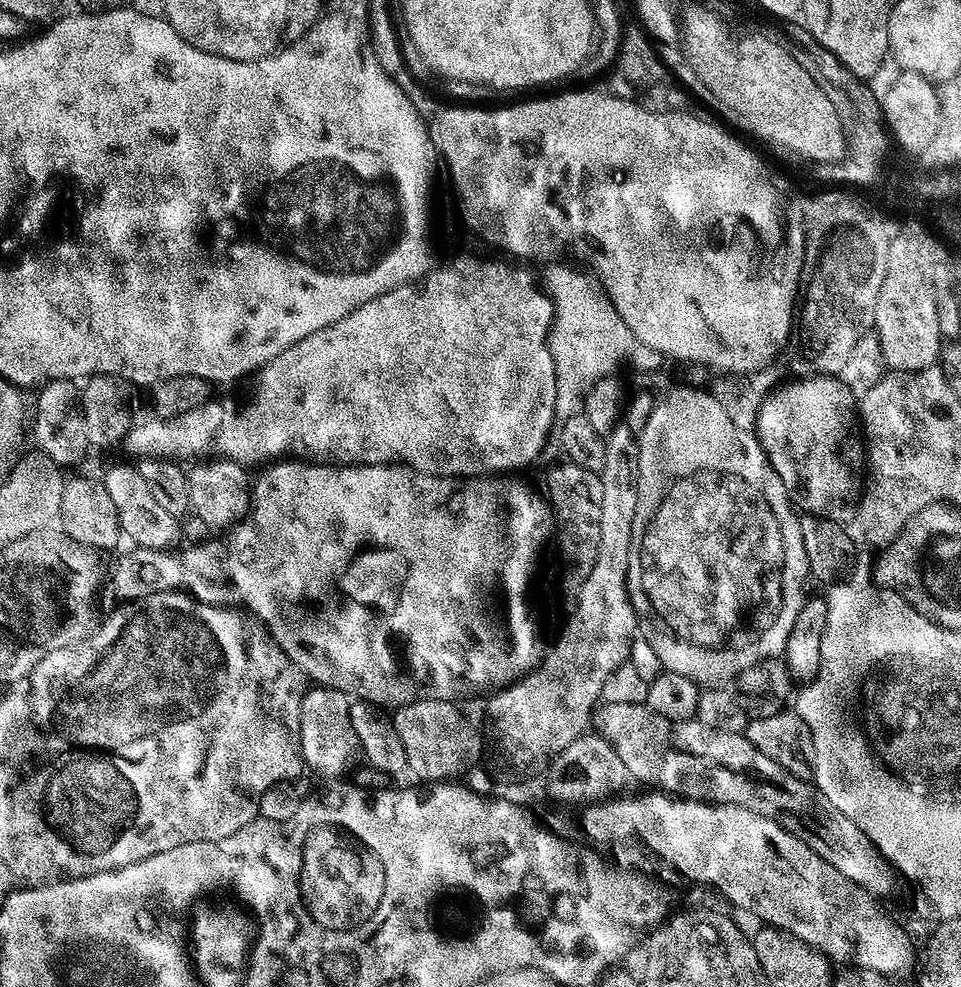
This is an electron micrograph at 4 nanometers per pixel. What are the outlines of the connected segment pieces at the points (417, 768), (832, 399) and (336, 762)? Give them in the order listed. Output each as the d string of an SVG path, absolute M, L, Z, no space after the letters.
M415 700L413 704L401 704L399 707L395 709L396 713L391 713L390 719L392 721L392 725L394 726L394 730L398 730L398 738L402 738L402 746L406 749L406 762L408 763L408 771L411 773L413 777L417 776L417 781L420 782L452 782L457 778L460 778L460 775L463 772L468 772L472 767L475 766L476 763L478 765L482 760L482 736L478 731L478 728L471 724L470 721L467 720L466 717L463 716L462 713L456 709L457 705L450 700Z
M808 374L800 379L804 380L792 380L761 399L754 435L768 455L770 466L782 478L789 500L801 513L843 521L844 511L858 499L858 472L856 476L852 469L856 440L858 444L858 400L835 375Z
M312 686L305 691L300 707L300 753L309 773L317 777L344 778L357 767L362 753L358 734L354 734L354 726L350 726L352 705L348 693L342 690Z

